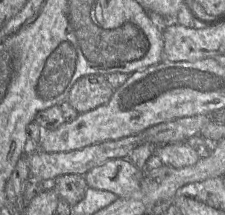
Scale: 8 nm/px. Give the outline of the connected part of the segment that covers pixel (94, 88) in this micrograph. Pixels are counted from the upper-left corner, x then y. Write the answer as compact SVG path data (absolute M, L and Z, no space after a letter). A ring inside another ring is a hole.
M90 74L79 78L68 94L67 102L80 114L106 104L114 89L106 75Z

